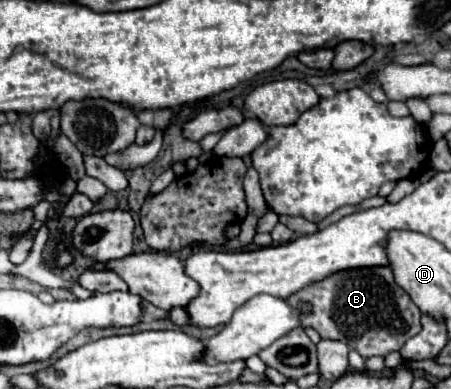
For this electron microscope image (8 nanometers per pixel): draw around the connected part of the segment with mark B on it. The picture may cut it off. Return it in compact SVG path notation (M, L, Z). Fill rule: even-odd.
M389 266L335 272L319 282L307 284L289 296L287 304L299 312L303 328L317 330L323 340L339 340L355 348L363 358L387 356L389 352L401 350L401 346L421 330L421 312L407 292L397 286ZM301 304L311 304L311 310L303 312Z

